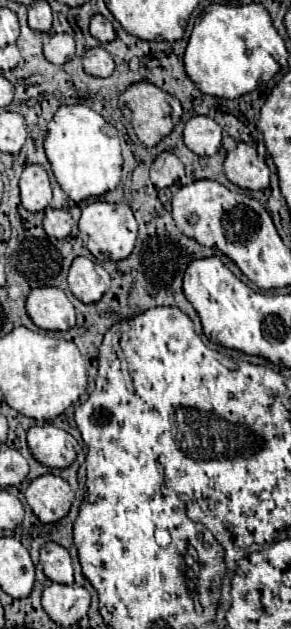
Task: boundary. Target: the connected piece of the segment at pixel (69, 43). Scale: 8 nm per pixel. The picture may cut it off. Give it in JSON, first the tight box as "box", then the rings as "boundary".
{"box":[45,34,75,64],"boundary":[[[53,34],[45,42],[45,58],[51,64],[65,64],[75,56],[75,42],[69,34]]]}

